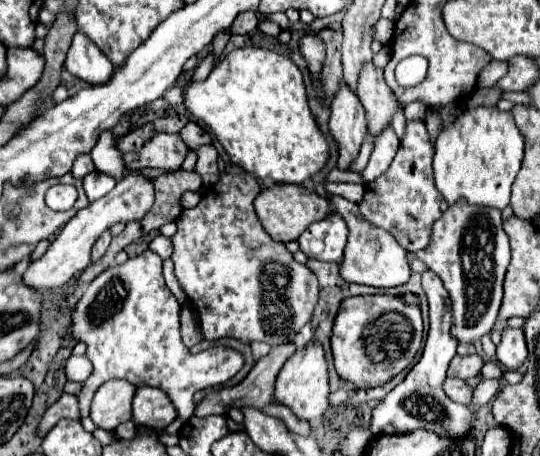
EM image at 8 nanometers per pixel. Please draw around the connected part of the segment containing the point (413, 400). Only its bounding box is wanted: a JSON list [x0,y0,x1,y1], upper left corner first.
[370,269,474,437]

